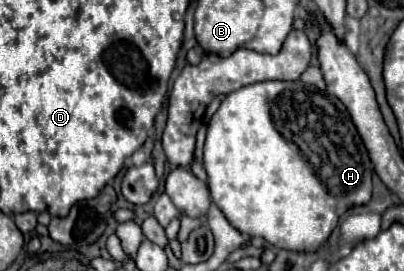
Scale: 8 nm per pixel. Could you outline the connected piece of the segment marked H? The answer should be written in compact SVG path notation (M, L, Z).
M294 80L294 82L258 82L258 84L242 86L242 88L234 90L234 92L230 92L220 102L216 114L208 122L208 134L206 134L206 142L204 142L204 158L202 158L202 162L204 162L204 170L208 174L208 188L210 188L212 200L224 212L228 222L236 230L240 230L242 234L264 238L272 246L284 248L284 250L312 252L312 250L324 246L330 232L336 228L338 218L348 208L358 206L358 204L366 204L370 200L370 196L372 196L372 170L374 170L374 166L372 166L372 162L368 158L368 152L366 152L354 124L352 124L352 118L350 118L348 110L332 94L328 94L328 92L320 94L316 88L312 88L310 84L300 82L300 80Z

